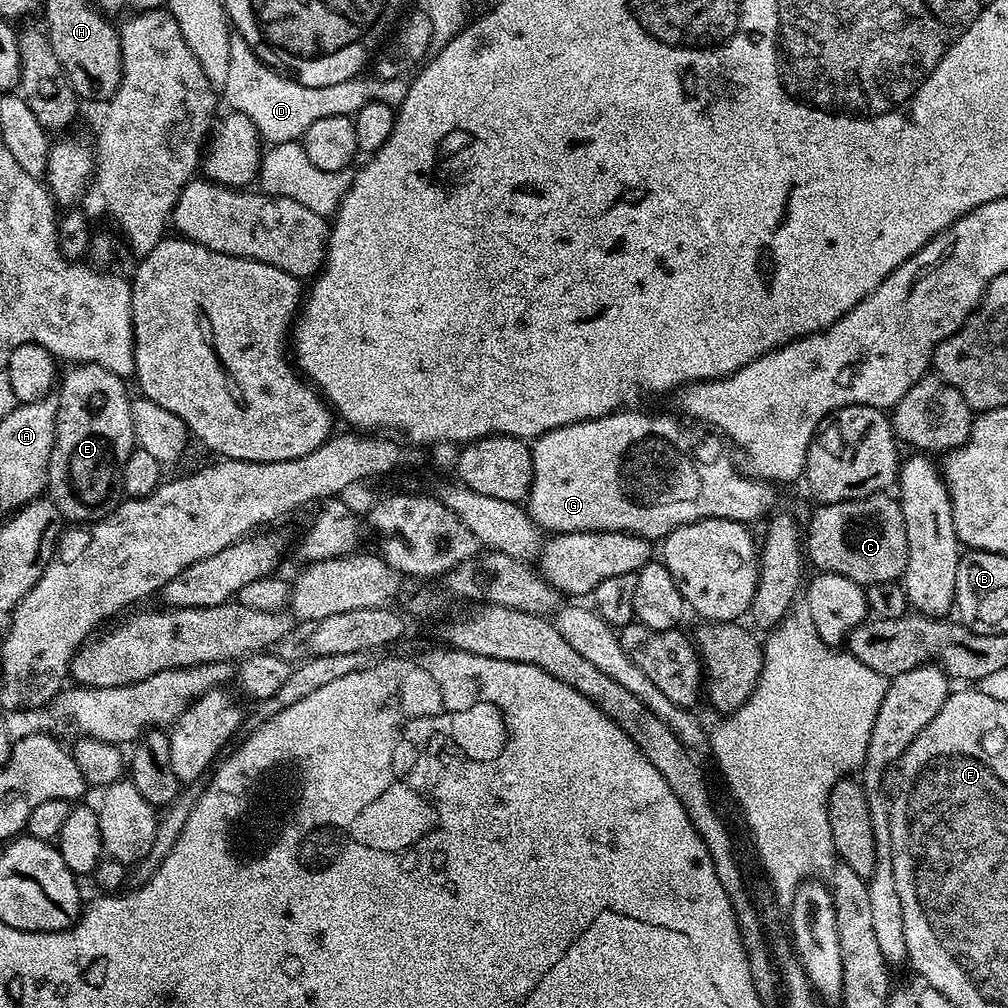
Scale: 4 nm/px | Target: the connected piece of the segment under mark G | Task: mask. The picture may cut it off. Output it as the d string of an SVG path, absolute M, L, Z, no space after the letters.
M617 410L611 416L594 418L593 420L579 420L535 437L534 443L531 445L532 457L534 458L534 478L532 479L532 488L528 491L526 511L531 516L532 521L545 533L632 532L635 536L645 536L647 540L656 542L670 535L674 530L678 530L678 526L689 524L695 520L722 518L723 520L749 522L748 520L758 519L763 512L769 511L768 513L771 513L773 511L772 503L776 500L777 489L771 483L755 479L743 471L740 473L736 469L735 462L732 461L733 449L719 435L708 434L712 436L704 437L702 433L687 428L687 426L692 427L687 423L684 423L685 425L679 424L672 416L651 416L648 412L628 411L632 410Z

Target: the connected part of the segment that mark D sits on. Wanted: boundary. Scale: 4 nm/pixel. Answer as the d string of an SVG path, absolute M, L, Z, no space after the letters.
M233 35L230 42L230 71L222 86L222 96L228 99L231 111L248 116L257 126L261 141L274 145L299 141L306 130L310 130L310 126L321 118L355 117L356 112L362 110L362 106L370 106L370 102L399 106L406 98L407 79L382 80L369 76L361 74L346 82L334 82L334 86L306 86L264 64L241 36Z

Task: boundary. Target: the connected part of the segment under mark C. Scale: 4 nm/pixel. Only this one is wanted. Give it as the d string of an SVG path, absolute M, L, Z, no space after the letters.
M888 492L870 494L850 502L820 504L806 527L806 556L816 570L833 572L842 578L850 578L855 584L867 586L878 582L899 581L906 570L906 522L902 518L900 501Z

